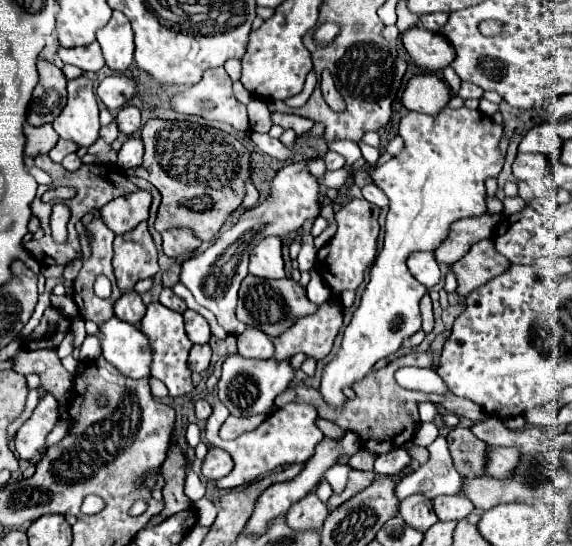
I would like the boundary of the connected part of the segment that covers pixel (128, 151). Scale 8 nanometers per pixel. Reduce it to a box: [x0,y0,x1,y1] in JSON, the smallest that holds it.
[117,137,143,169]

